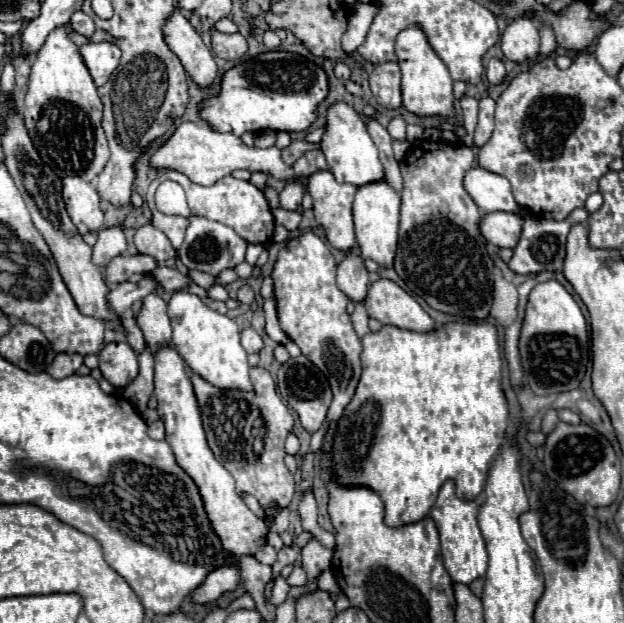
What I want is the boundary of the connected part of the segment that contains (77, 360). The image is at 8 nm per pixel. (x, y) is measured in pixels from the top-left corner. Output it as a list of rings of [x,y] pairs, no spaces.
[[[56,354],[54,362],[48,368],[48,374],[52,378],[68,378],[72,376],[78,368],[82,366],[82,356],[80,354]]]

